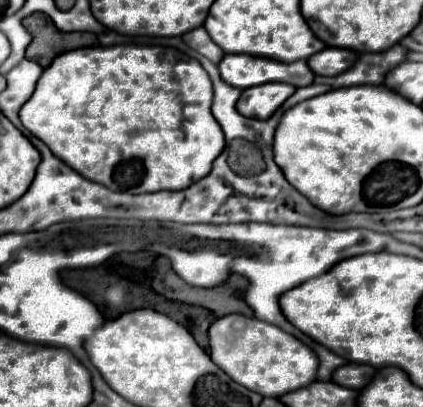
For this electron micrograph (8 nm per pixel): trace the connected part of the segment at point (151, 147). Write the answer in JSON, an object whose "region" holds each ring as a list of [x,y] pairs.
{"region":[[[134,43],[110,45],[110,47],[98,45],[98,47],[82,47],[82,49],[74,49],[74,51],[66,51],[66,53],[58,55],[52,61],[52,65],[38,79],[34,95],[20,109],[20,121],[32,135],[42,139],[54,151],[56,157],[60,157],[66,165],[74,167],[74,171],[78,171],[86,179],[90,179],[94,183],[102,183],[104,187],[112,185],[112,187],[108,187],[112,191],[124,191],[124,193],[138,195],[138,193],[154,193],[160,189],[162,191],[164,189],[168,189],[168,191],[186,189],[186,187],[190,187],[190,183],[196,183],[198,179],[202,179],[204,175],[210,173],[214,159],[226,147],[222,129],[218,127],[218,123],[214,123],[214,115],[210,115],[210,103],[212,103],[210,77],[206,75],[206,71],[200,67],[198,61],[190,59],[188,55],[180,53],[178,49],[158,47],[158,45],[134,45]]]}

